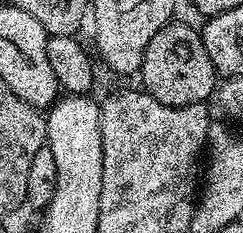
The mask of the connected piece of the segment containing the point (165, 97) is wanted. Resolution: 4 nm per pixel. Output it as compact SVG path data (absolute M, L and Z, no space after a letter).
M179 20L168 21L153 39L149 39L149 47L145 47L145 57L137 74L138 80L143 80L142 88L153 95L157 103L178 109L206 102L206 97L210 93L212 96L217 89L217 74L209 53L205 51L202 32Z

